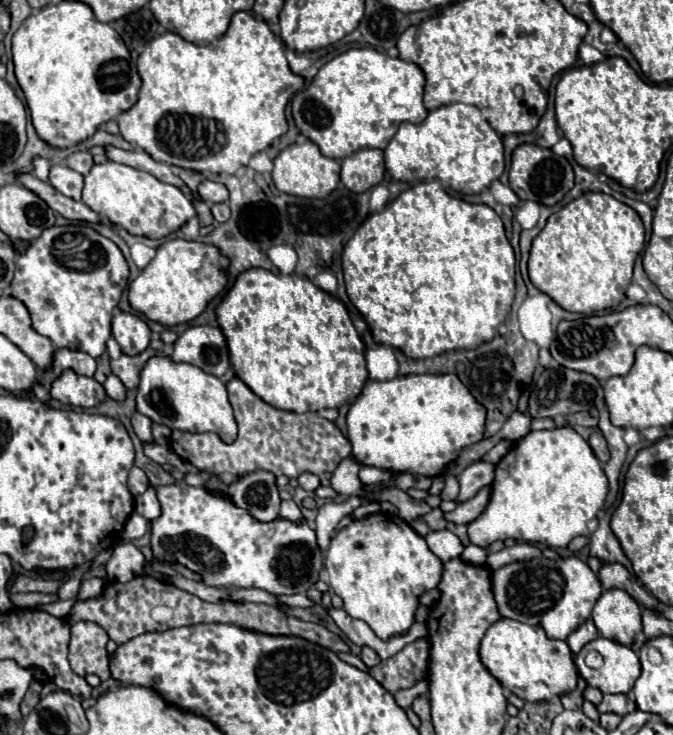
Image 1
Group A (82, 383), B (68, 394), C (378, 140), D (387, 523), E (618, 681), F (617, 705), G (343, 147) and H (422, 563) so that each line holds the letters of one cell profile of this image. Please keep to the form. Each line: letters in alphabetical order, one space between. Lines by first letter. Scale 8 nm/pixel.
A B
C G
D H
E
F

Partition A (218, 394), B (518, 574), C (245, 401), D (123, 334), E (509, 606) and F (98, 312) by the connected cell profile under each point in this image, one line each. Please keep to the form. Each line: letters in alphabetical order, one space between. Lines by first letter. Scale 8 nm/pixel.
A
B E
C
D
F

